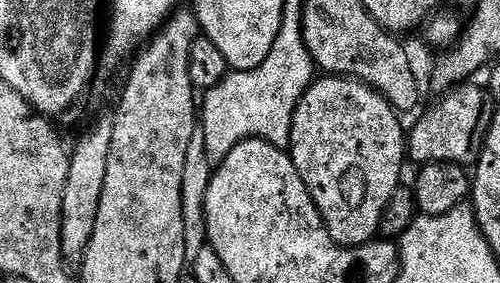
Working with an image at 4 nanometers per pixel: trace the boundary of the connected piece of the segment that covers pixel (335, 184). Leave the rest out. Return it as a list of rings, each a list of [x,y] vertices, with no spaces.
[[[325,75],[322,78],[322,81],[321,78],[314,80],[313,84],[309,86],[309,90],[301,97],[300,103],[297,104],[297,110],[293,116],[293,126],[291,127],[289,149],[291,150],[295,167],[303,179],[303,183],[307,187],[311,199],[317,204],[317,210],[327,227],[327,231],[331,235],[331,239],[335,239],[337,245],[344,245],[346,247],[366,245],[367,242],[374,240],[378,236],[383,211],[387,207],[391,195],[402,184],[401,168],[404,167],[405,161],[407,162],[407,133],[404,128],[401,130],[402,118],[399,116],[397,110],[376,89],[373,89],[363,81],[351,77]]]

